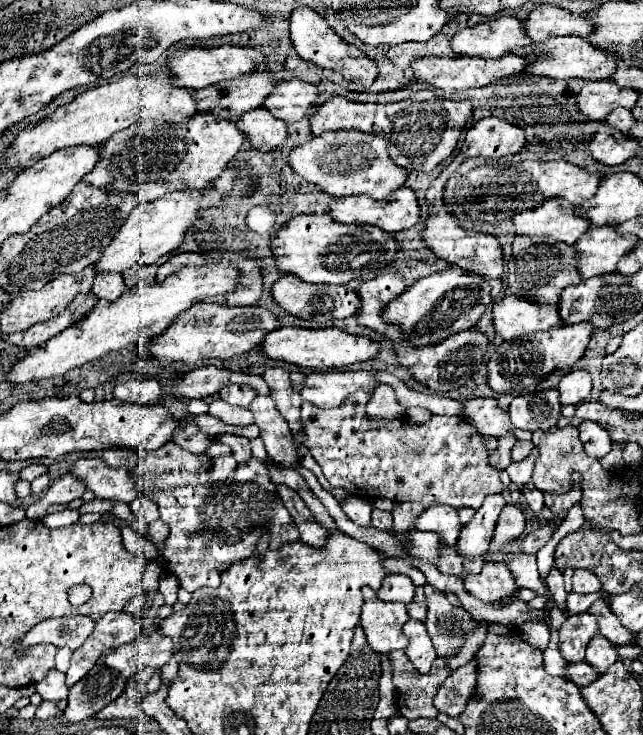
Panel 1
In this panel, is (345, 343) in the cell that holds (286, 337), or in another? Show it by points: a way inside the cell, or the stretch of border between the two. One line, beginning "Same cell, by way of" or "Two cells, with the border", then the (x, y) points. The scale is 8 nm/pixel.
Same cell, by way of (313, 340)

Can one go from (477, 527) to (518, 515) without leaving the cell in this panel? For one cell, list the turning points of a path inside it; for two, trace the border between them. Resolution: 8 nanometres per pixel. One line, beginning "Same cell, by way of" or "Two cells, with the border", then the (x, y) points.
Two cells, with the border (488, 552), (492, 538), (495, 534), (498, 518), (500, 517), (502, 510), (511, 503)

